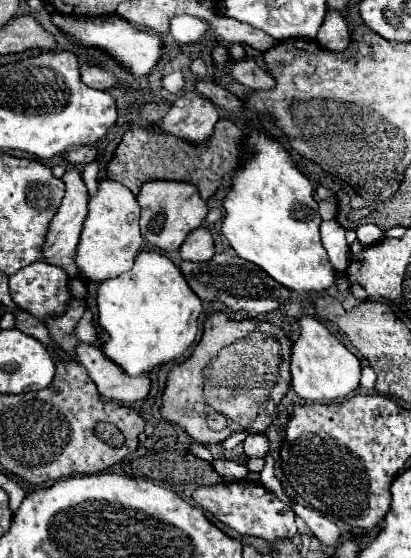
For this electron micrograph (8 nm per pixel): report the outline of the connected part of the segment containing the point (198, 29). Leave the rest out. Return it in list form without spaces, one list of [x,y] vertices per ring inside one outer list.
[[[173,16],[169,20],[169,34],[179,42],[197,42],[209,28],[209,22],[197,16]]]

